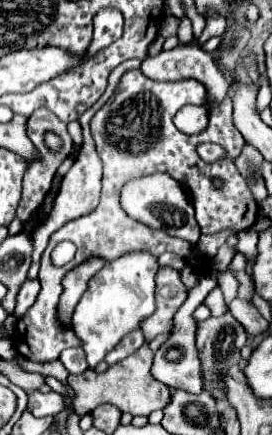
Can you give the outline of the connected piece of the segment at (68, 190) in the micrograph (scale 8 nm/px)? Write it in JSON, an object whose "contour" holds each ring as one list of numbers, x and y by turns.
{"contour":[[133,58,133,60,127,60,127,62,119,64,119,66,111,72,109,84,107,84,107,90,103,92,103,96,101,96,91,108,87,108,87,110,77,118,77,122,81,124,83,144,81,144,81,148,79,148,79,154,77,154,73,166,69,168,69,172,67,172,67,174,63,176,63,180,61,180,61,188,59,188,59,192,57,192,57,196,55,196,55,202,53,202,51,212,49,212,49,214,33,228,33,232,31,232,33,254,31,254,31,268,29,268,29,272,27,272,27,278,35,278,35,276,37,276,37,272,39,272,39,260,41,260,41,254,43,254,47,242,49,242,49,236,51,236,55,230,59,230,63,224,67,224,69,220,75,220,77,216,85,216,85,214,89,214,89,212,93,212,93,210,97,208,99,196,101,196,101,168,103,168,103,166,101,166,99,154,95,152,95,142,93,142,91,132,89,132,89,120,91,120,93,114,113,96,117,84,119,84,119,80,121,80,121,76,123,76,127,70,133,70,133,68,139,68,139,66,141,66,141,60,139,60,139,58]]}

